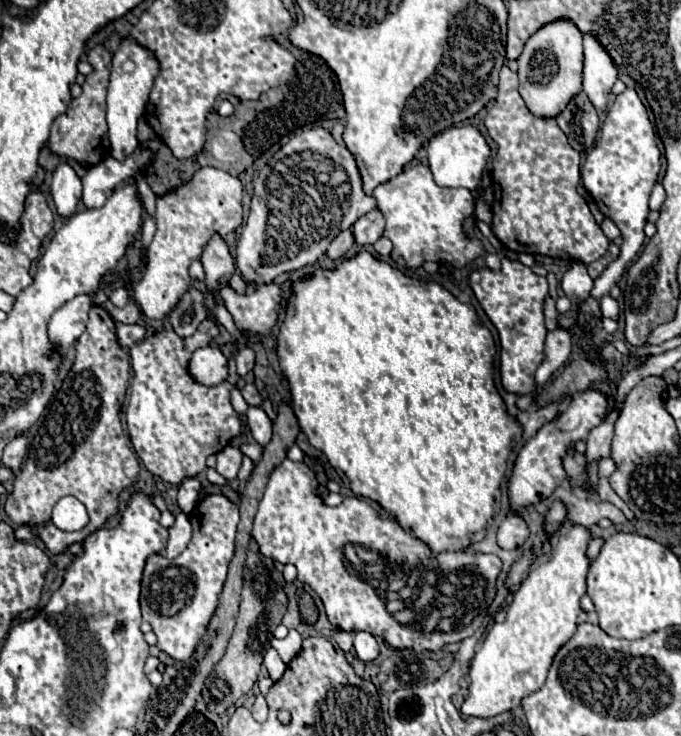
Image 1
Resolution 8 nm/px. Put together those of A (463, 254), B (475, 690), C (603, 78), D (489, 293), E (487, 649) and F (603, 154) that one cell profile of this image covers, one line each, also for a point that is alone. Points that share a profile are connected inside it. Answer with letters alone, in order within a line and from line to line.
A
B E
C
D
F

